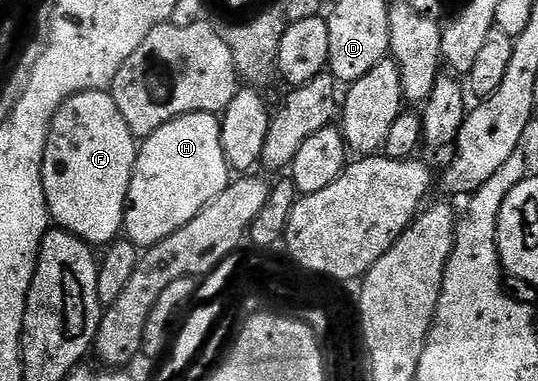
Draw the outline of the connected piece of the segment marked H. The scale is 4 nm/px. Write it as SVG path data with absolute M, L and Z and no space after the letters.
M214 113L182 115L139 142L123 232L138 247L162 243L162 239L186 227L229 184L230 170L222 151L220 117Z

